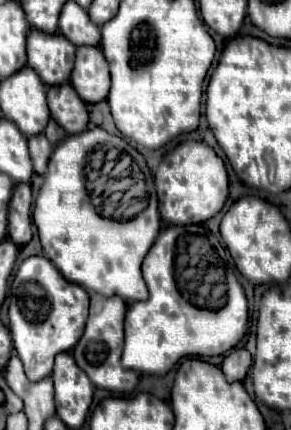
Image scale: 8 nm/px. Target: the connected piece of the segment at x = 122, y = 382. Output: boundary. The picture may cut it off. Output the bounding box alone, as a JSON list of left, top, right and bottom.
[72,293,138,393]

